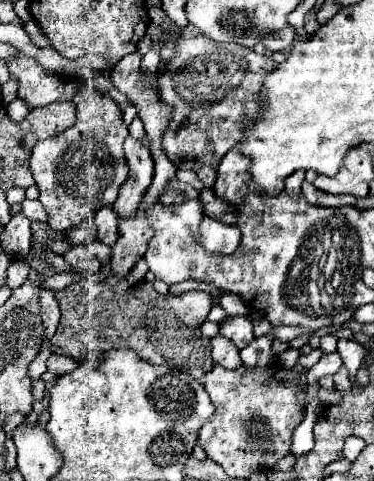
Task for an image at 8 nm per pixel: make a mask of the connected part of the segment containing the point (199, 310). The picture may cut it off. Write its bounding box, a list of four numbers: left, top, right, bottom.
[52,281,212,379]

